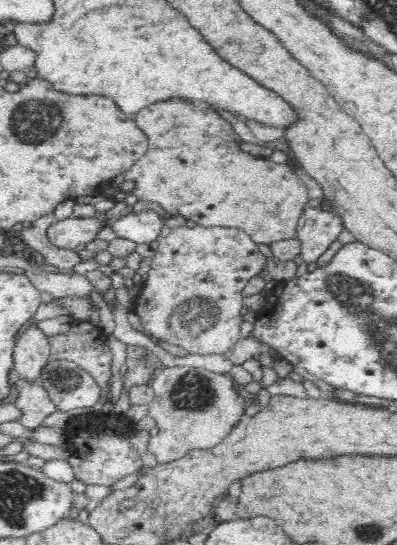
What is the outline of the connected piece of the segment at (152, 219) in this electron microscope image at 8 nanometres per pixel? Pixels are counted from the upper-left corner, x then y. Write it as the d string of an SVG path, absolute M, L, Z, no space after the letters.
M147 210L116 217L110 225L119 237L131 239L136 244L150 243L158 239L164 220L157 212Z

